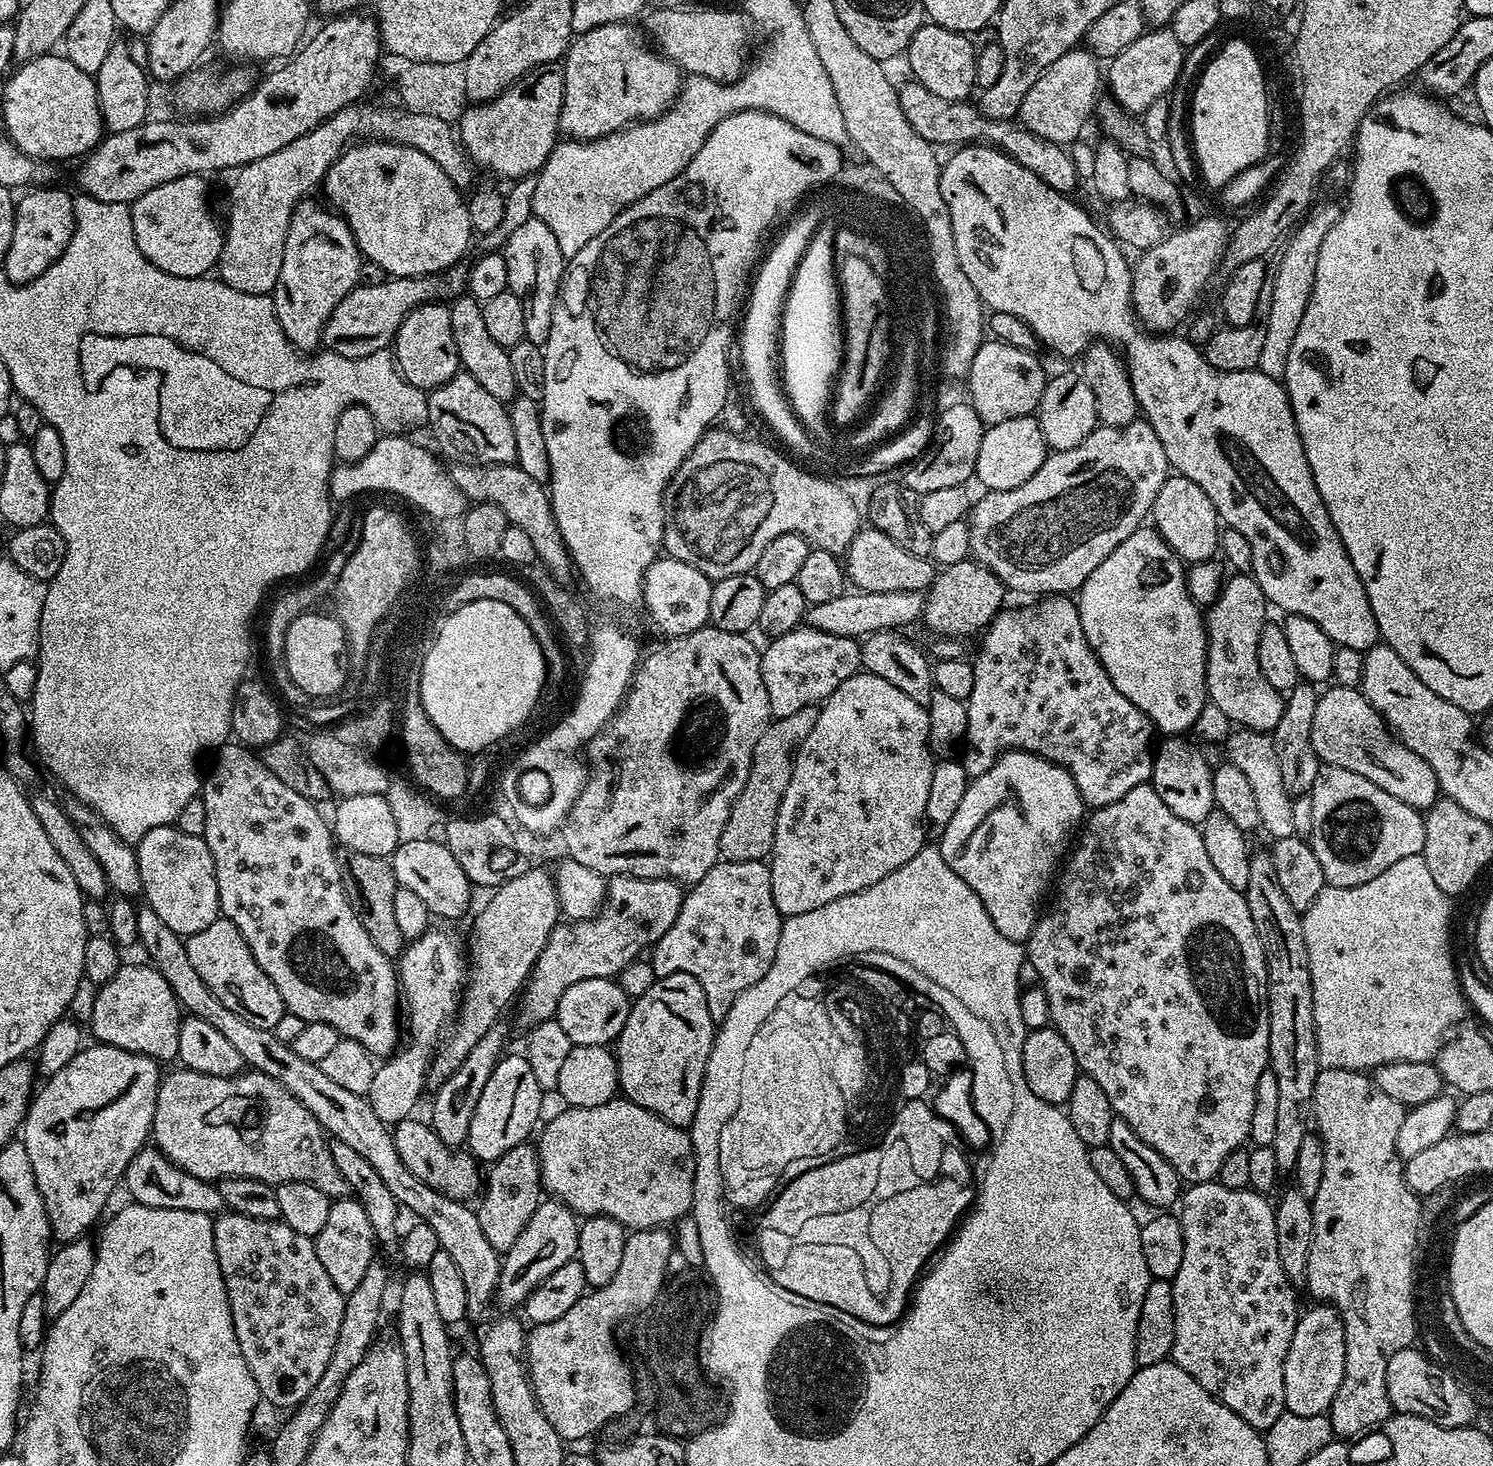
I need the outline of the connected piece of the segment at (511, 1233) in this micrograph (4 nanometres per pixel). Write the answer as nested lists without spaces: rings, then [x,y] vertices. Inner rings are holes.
[[[525,1142],[514,1146],[514,1150],[502,1154],[502,1158],[498,1158],[489,1168],[492,1169],[489,1172],[487,1169],[486,1183],[483,1185],[476,1213],[490,1246],[503,1254],[510,1250],[510,1246],[514,1246],[514,1242],[518,1242],[518,1234],[526,1230],[526,1222],[530,1222],[542,1199],[540,1153],[537,1145]]]

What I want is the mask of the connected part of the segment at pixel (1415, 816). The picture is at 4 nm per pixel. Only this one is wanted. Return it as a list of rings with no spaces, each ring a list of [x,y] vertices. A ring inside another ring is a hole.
[[[1321,764],[1310,795],[1314,806],[1310,843],[1314,858],[1322,865],[1325,885],[1362,886],[1362,882],[1378,878],[1382,870],[1390,870],[1394,862],[1423,853],[1426,842],[1423,815],[1406,806],[1406,802],[1398,802],[1394,794],[1386,794],[1382,786],[1374,786],[1370,778],[1362,778],[1362,774],[1354,774],[1349,768]]]

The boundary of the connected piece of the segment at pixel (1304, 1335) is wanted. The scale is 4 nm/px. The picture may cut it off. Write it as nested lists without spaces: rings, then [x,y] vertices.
[[[1317,1303],[1303,1313],[1294,1326],[1294,1338],[1290,1338],[1290,1350],[1286,1354],[1284,1367],[1284,1406],[1294,1415],[1325,1415],[1334,1402],[1334,1394],[1338,1394],[1338,1386],[1342,1386],[1342,1374],[1346,1370],[1346,1334],[1342,1326],[1342,1318],[1331,1304]]]

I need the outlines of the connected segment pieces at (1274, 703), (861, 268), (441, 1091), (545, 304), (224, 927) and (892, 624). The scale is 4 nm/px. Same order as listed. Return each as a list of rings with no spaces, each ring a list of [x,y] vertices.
[[[1232,574],[1225,579],[1220,596],[1211,604],[1206,612],[1208,630],[1208,661],[1206,662],[1206,686],[1208,700],[1226,714],[1233,725],[1263,734],[1271,733],[1278,726],[1282,716],[1285,697],[1262,674],[1258,666],[1258,638],[1262,638],[1262,630],[1269,623],[1270,605],[1262,594],[1262,586],[1258,586],[1255,576],[1251,574]]]
[[[846,257],[838,264],[838,287],[840,298],[846,302],[846,370],[843,371],[843,381],[840,384],[840,393],[836,403],[837,425],[852,424],[853,413],[860,408],[864,397],[872,399],[869,395],[870,386],[862,386],[861,369],[864,367],[865,349],[868,347],[868,333],[872,331],[872,324],[876,319],[876,311],[880,308],[881,300],[885,299],[884,284],[874,266],[862,257]]]
[[[495,1026],[486,1033],[485,1037],[466,1055],[466,1060],[450,1075],[440,1088],[435,1089],[432,1100],[432,1117],[430,1123],[432,1129],[442,1138],[444,1144],[460,1146],[468,1139],[470,1130],[470,1118],[474,1118],[474,1110],[478,1106],[478,1098],[482,1098],[482,1090],[486,1086],[486,1078],[494,1070],[494,1066],[505,1055],[504,1032],[500,1026]]]
[[[533,218],[522,222],[522,226],[518,226],[514,234],[510,234],[510,238],[504,243],[502,255],[506,258],[508,291],[524,302],[524,338],[542,346],[550,338],[554,306],[560,294],[560,281],[564,278],[566,267],[566,258],[558,246],[558,238],[554,238],[546,222]]]
[[[217,918],[206,926],[206,930],[198,930],[198,934],[187,937],[190,966],[198,970],[198,978],[206,982],[208,989],[226,1006],[234,1010],[238,1018],[246,1018],[250,1026],[270,1028],[278,1026],[278,1018],[286,1011],[282,1002],[282,994],[274,987],[274,982],[266,978],[262,966],[254,962],[254,954],[250,954],[250,946],[246,946],[246,938],[234,926],[234,922]]]
[[[845,590],[838,598],[831,602],[818,602],[811,605],[806,613],[807,627],[814,630],[822,630],[826,634],[838,634],[839,636],[851,636],[853,638],[867,638],[874,632],[886,632],[889,630],[907,629],[907,624],[912,624],[924,615],[924,592],[907,592],[906,590],[894,590],[893,592],[861,592],[859,590]]]

